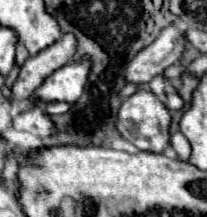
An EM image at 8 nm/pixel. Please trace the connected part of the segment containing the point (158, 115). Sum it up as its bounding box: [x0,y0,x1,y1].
[116,89,170,153]

